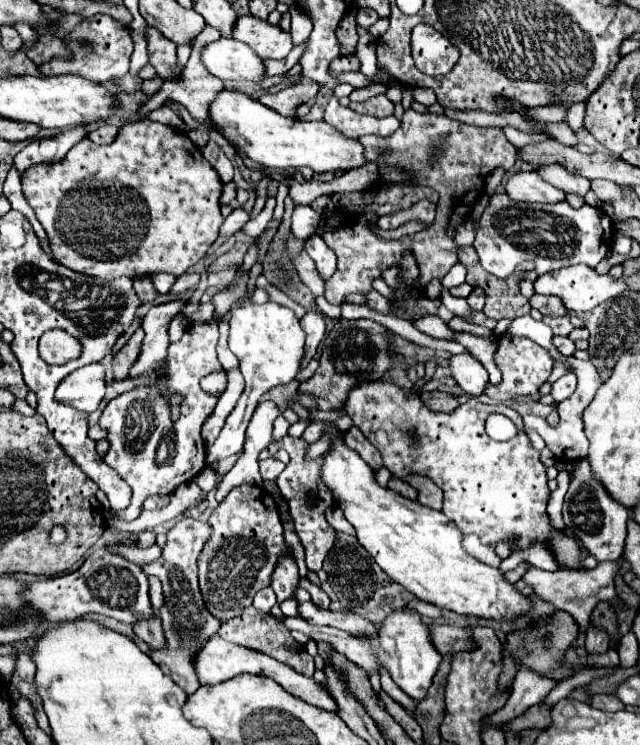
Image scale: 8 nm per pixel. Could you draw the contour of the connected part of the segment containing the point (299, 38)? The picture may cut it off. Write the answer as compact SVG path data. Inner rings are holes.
M290 6L290 14L292 14L290 36L292 36L292 44L298 46L300 42L308 40L310 32L312 32L312 20L298 6Z

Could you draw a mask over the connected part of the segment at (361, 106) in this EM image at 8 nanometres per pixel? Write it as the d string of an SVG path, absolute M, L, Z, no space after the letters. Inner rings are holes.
M386 94L374 96L366 102L350 102L350 108L358 114L368 114L374 118L386 118L386 116L394 114L394 104L388 100Z

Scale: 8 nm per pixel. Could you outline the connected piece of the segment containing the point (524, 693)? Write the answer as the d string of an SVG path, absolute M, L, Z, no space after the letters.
M520 666L518 674L514 678L512 694L510 694L508 702L498 712L494 712L490 716L484 716L484 722L488 726L490 724L498 726L498 724L504 724L504 722L508 722L512 718L522 716L530 706L540 704L550 694L550 690L556 686L556 682L558 680L554 680L554 678L534 674L528 668Z

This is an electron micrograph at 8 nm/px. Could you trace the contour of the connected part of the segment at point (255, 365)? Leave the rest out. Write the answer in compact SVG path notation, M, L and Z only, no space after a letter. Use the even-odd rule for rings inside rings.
M246 294L246 296L238 298L230 308L228 346L240 360L240 372L246 380L246 388L244 388L236 408L228 416L220 436L208 448L210 460L240 452L244 446L244 432L246 432L250 414L254 412L254 406L260 400L260 396L266 390L280 386L280 384L288 384L296 378L296 374L300 370L300 360L304 354L304 330L300 328L298 318L290 308L280 306L276 302L254 304L252 296Z

